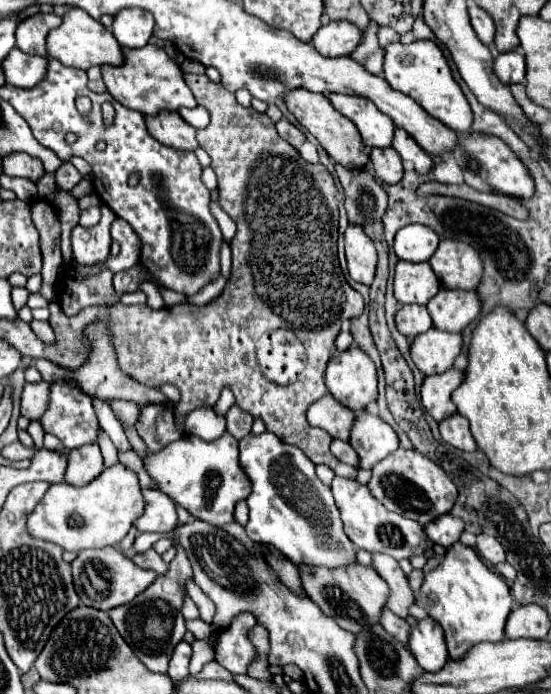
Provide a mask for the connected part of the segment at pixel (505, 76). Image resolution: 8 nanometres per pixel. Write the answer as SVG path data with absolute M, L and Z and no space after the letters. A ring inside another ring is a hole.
M519 50L499 54L495 58L495 74L503 84L519 84L525 80L525 56Z

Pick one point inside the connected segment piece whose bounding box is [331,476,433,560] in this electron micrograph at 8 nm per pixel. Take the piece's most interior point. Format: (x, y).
(369, 526)

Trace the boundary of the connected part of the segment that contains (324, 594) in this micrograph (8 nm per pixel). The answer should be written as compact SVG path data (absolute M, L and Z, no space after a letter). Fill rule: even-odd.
M359 562L347 564L347 566L339 566L339 568L323 568L323 566L307 566L301 564L299 566L299 576L301 576L301 584L307 592L307 596L319 604L319 608L335 618L335 622L343 628L349 630L353 634L359 634L363 628L371 626L377 622L387 596L389 596L389 586L387 582L375 572L373 566L363 566Z

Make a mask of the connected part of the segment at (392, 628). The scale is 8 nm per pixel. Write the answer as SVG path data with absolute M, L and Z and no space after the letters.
M389 608L383 610L381 626L383 626L391 636L395 636L395 638L401 640L403 644L407 644L407 640L409 640L409 624L407 624L403 618L395 616Z

